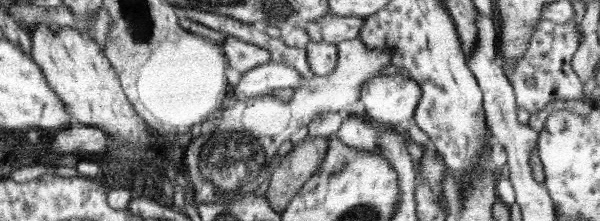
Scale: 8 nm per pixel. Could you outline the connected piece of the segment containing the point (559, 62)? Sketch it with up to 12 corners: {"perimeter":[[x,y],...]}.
{"perimeter":[[574,22],[532,28],[514,68],[501,66],[518,109],[584,98]]}

